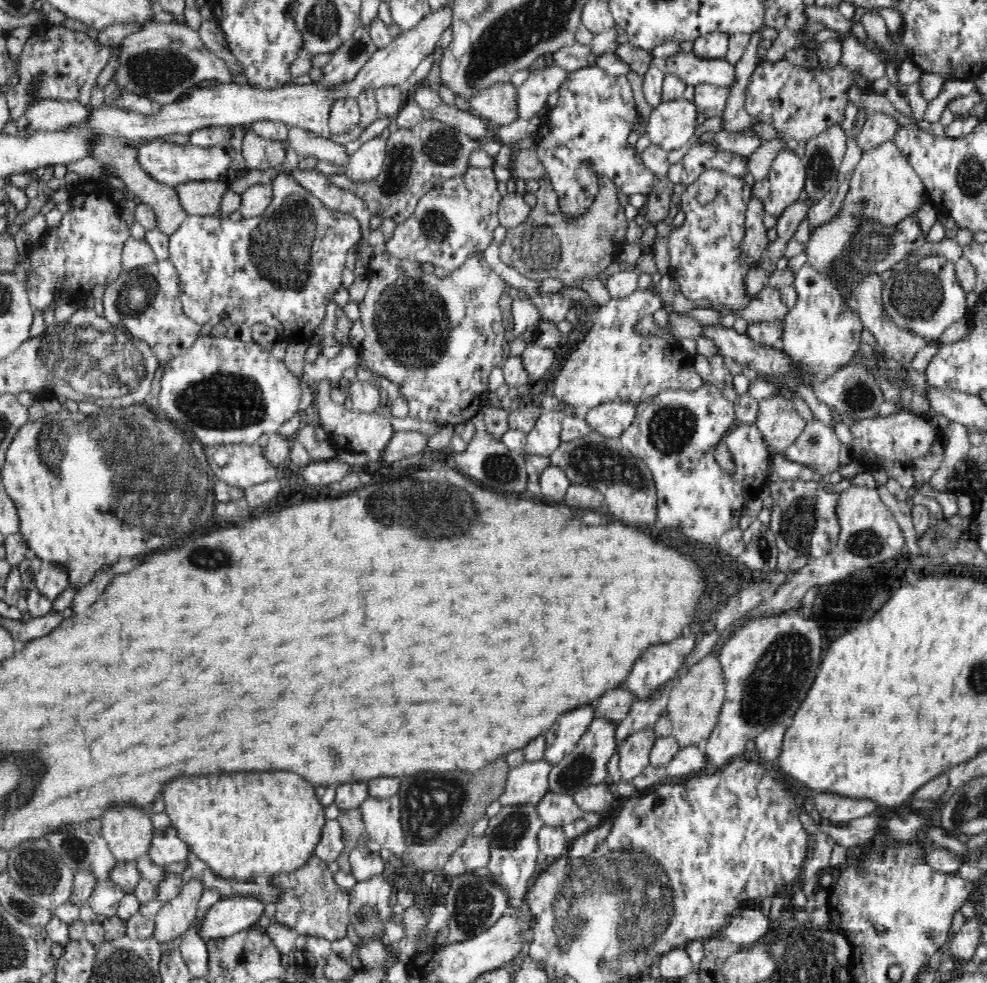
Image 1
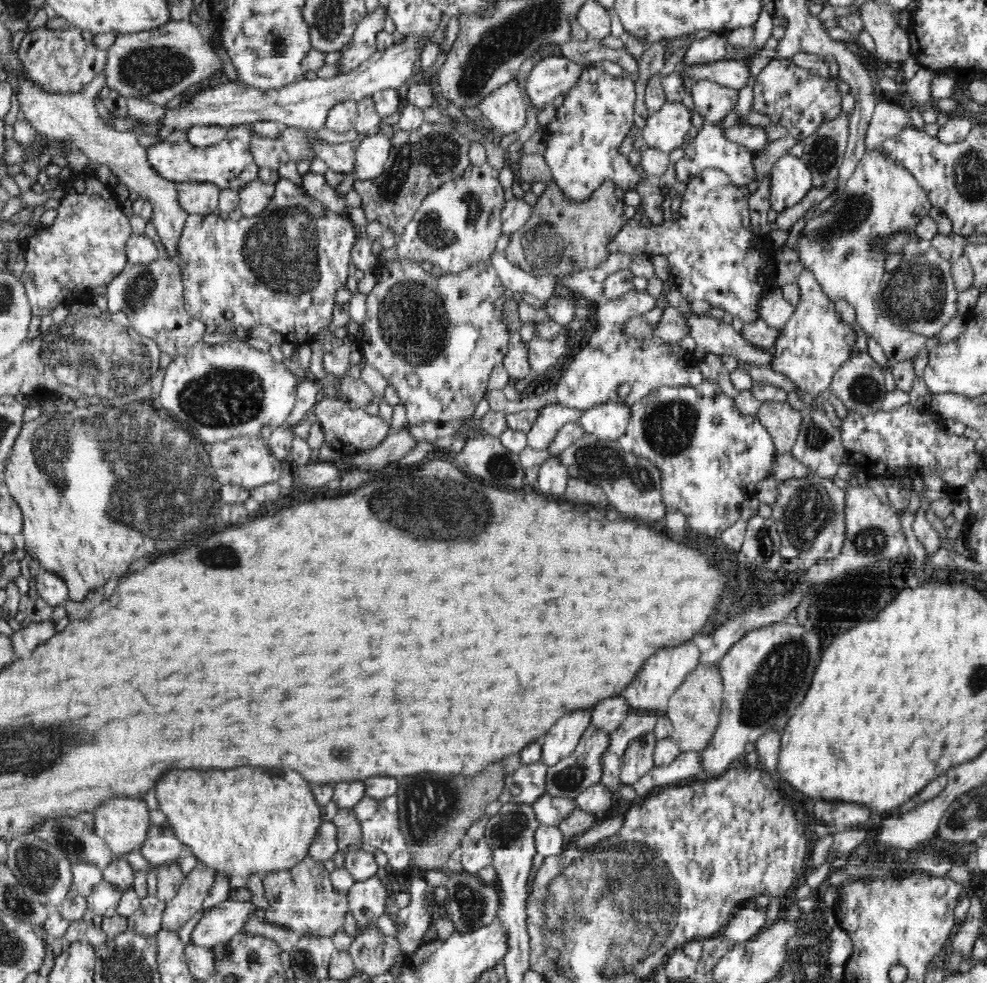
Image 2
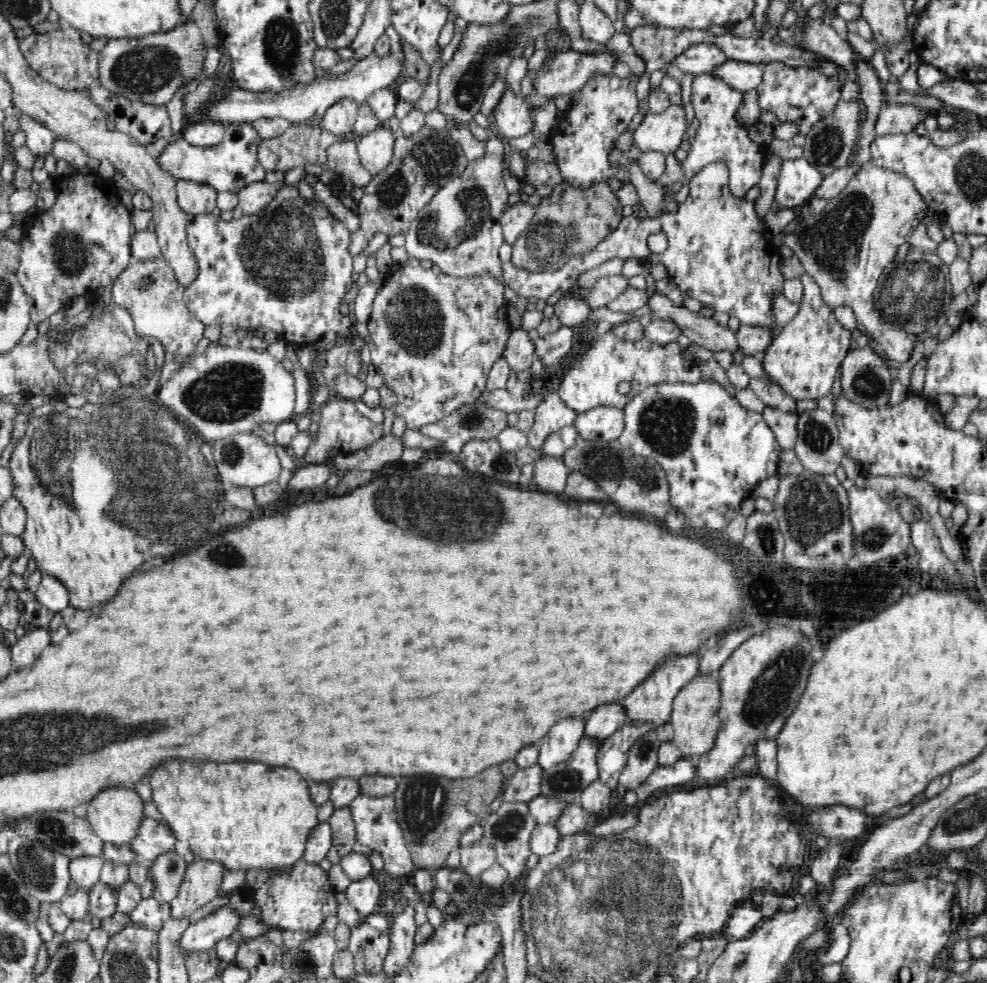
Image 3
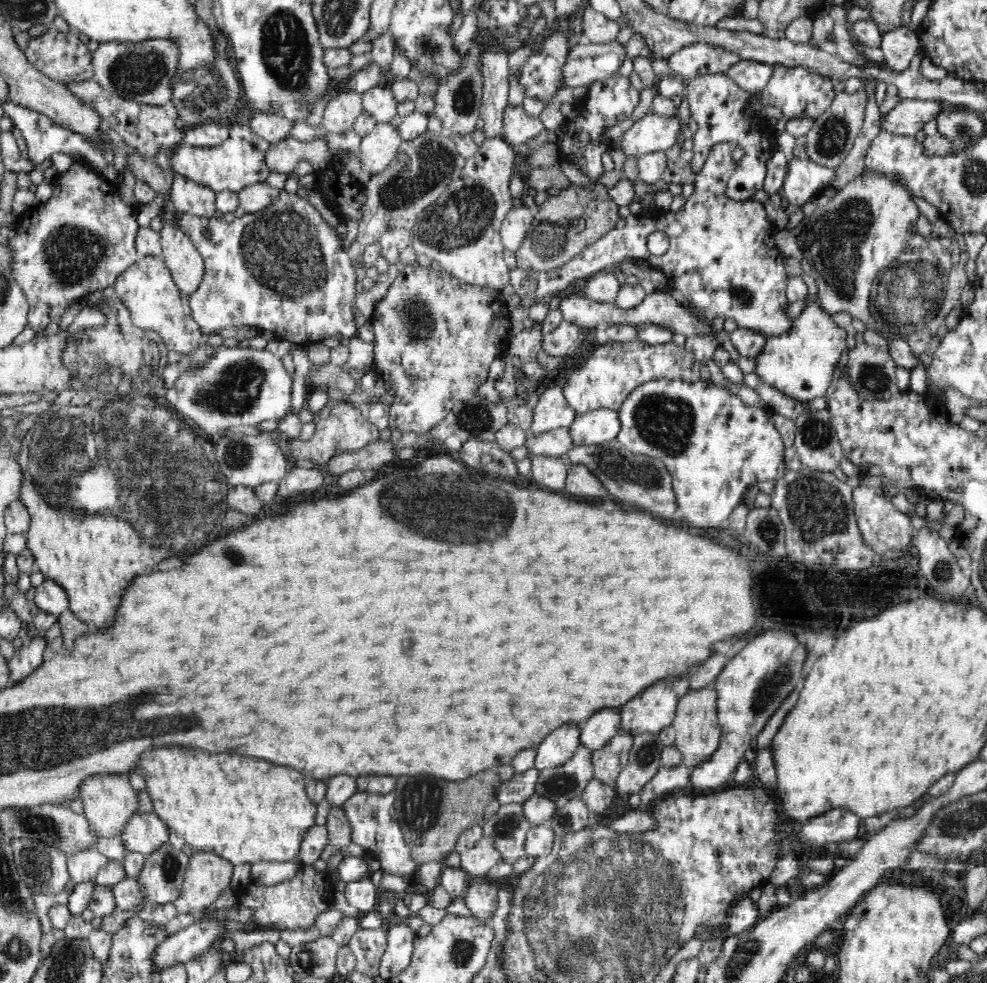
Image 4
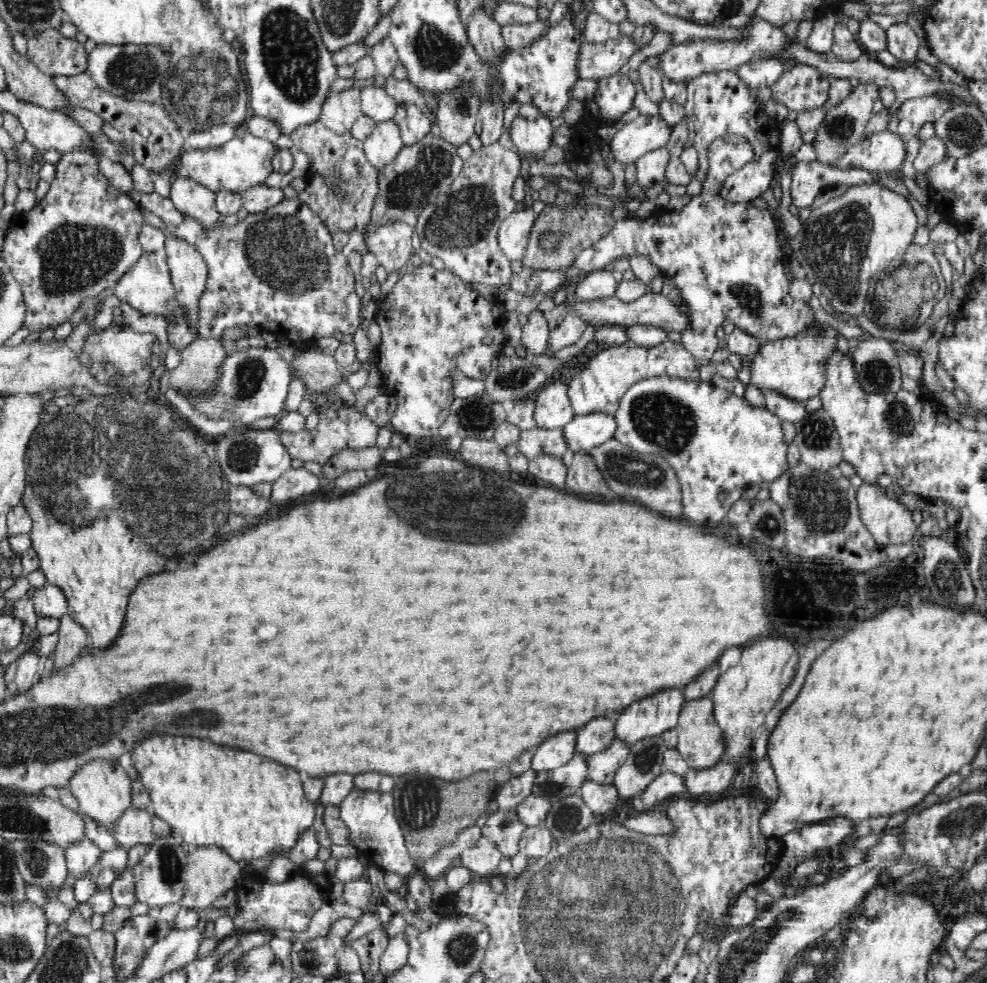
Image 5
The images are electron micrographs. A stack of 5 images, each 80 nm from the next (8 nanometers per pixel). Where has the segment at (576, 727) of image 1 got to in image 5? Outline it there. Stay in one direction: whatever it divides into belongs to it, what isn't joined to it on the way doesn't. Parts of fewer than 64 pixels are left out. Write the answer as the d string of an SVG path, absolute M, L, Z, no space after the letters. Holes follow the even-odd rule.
M560 732L533 751L531 770L535 773L565 766L576 754L577 736L574 732Z

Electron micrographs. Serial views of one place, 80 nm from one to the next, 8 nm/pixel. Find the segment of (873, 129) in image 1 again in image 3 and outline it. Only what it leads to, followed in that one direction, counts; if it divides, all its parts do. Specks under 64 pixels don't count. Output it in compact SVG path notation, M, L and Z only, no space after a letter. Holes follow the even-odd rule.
M882 104L878 122L876 122L876 136L883 134L903 134L915 132L916 126L924 122L930 113L930 107L916 106L916 104Z

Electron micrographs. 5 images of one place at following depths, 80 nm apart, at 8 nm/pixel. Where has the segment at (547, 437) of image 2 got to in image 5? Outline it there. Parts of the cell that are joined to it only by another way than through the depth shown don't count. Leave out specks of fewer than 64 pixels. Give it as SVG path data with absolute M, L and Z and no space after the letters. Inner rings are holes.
M557 381L549 383L538 392L534 418L536 425L546 429L561 429L575 417L568 398L568 384Z

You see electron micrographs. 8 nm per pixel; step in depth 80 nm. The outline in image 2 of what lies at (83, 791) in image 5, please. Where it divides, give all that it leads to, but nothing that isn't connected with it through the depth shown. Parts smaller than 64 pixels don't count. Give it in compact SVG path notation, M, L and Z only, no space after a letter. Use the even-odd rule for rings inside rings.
M112 796L104 802L99 802L93 808L94 833L102 838L110 848L114 858L139 850L142 842L146 840L146 830L150 824L149 810L144 798L140 800L134 796Z

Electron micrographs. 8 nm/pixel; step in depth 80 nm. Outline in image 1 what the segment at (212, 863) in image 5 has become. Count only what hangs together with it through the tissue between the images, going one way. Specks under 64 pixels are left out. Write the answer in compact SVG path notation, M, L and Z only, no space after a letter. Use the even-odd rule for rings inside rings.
M195 874L179 888L179 893L156 914L153 936L161 943L170 942L184 934L195 919L204 891L202 880Z

